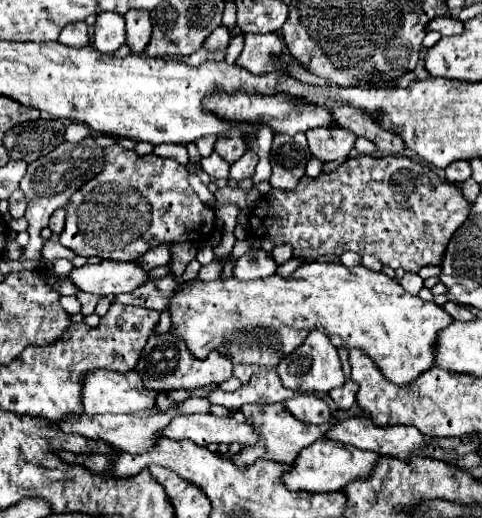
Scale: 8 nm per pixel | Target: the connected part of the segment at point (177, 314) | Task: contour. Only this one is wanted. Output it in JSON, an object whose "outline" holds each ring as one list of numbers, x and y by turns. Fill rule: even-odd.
{"outline":[[312,262,300,266,288,278,272,276,260,280,238,280,238,278,218,278,212,282,190,280,178,282,178,290,168,304,168,312,172,318,170,332,176,338,182,338,192,352,194,358,206,358,212,350,220,354,228,354,232,364,250,364,250,366,264,366,276,368,276,364,288,356,296,346,304,342,310,330,324,330,328,336,342,338,344,348,358,348,362,350,378,370,384,374,386,380,392,384,404,386,420,376,424,370,434,366,432,350,436,342,436,334,452,322,450,314,442,310,442,306,434,302,422,302,418,296,404,292,404,288,390,280,382,272,372,272,364,266,346,268,342,264,326,264,326,262]]}

